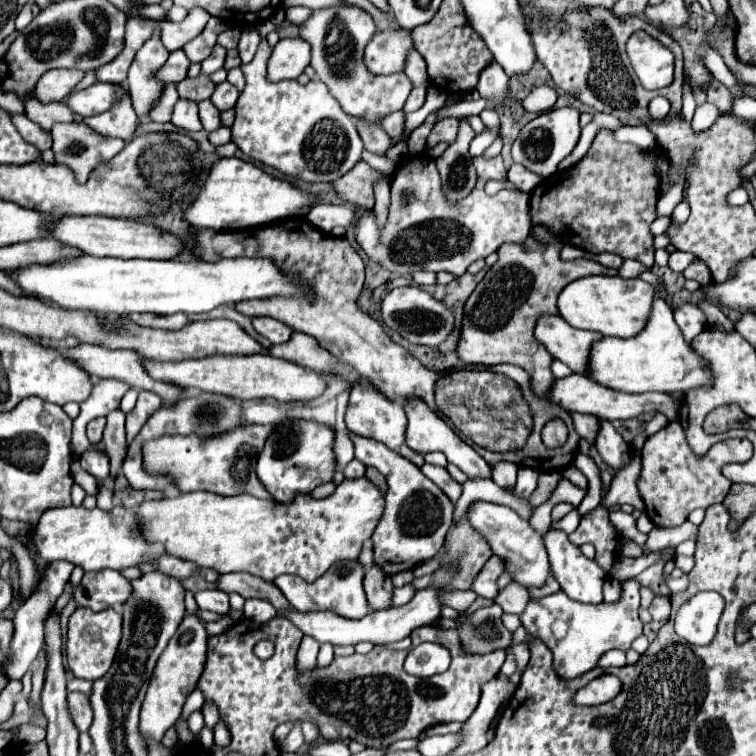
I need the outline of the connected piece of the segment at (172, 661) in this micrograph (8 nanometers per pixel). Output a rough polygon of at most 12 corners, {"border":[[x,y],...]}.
{"border":[[186,615],[152,673],[140,733],[160,741],[206,663],[208,633]]}

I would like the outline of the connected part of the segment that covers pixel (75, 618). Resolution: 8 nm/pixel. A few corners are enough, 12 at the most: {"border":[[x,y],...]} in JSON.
{"border":[[78,607],[66,659],[78,679],[106,675],[122,637],[114,609]]}

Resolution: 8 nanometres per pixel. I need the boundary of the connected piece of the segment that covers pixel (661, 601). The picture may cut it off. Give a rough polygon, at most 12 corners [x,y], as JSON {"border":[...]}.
{"border":[[654,597],[648,611],[654,621],[670,617],[668,597]]}

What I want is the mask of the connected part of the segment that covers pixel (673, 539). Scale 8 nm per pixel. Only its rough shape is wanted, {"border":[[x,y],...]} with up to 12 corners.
{"border":[[690,521],[674,529],[654,527],[648,533],[646,553],[676,547],[694,537]]}

